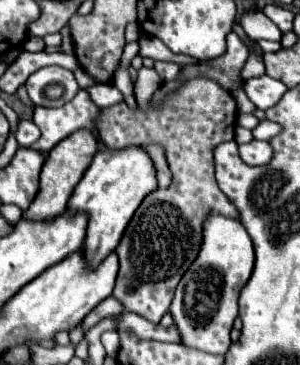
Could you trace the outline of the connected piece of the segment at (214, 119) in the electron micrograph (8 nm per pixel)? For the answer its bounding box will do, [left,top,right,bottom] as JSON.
[98,79,240,323]

